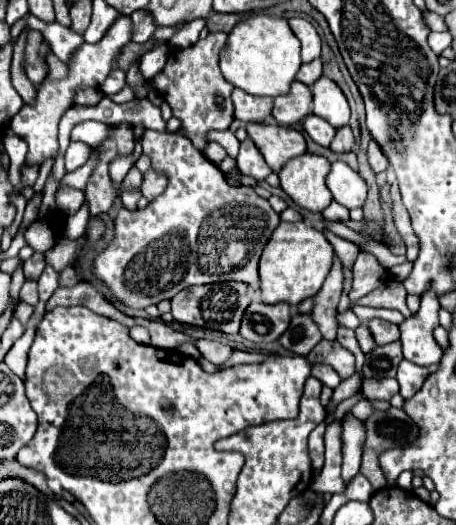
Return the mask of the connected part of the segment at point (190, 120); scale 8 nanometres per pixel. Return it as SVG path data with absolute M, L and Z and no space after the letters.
M210 32L204 40L198 40L194 46L170 52L164 70L152 80L154 88L172 106L172 114L182 120L182 130L198 150L204 150L202 138L206 138L208 130L228 130L234 120L230 100L234 86L226 82L218 68L218 54L224 48L226 38L226 32Z

